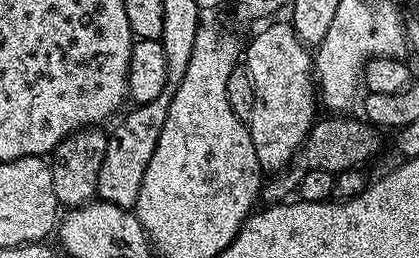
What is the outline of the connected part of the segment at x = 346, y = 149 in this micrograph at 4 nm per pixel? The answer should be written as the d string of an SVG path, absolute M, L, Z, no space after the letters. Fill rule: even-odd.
M348 117L317 118L308 131L302 146L295 153L293 162L283 170L271 176L261 186L261 200L268 205L287 200L300 186L301 173L322 169L323 172L336 174L357 165L364 165L367 159L372 159L380 151L381 132L363 118L344 119Z

